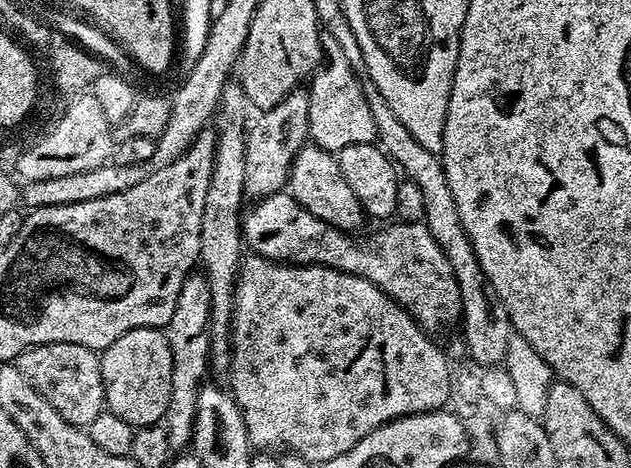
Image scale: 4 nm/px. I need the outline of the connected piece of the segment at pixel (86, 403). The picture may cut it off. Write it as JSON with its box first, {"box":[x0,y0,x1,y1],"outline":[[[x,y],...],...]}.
{"box":[16,344,107,429],"outline":[[[44,344],[33,347],[23,353],[16,360],[18,372],[26,378],[31,387],[35,387],[43,397],[48,400],[51,407],[60,413],[64,421],[68,421],[73,427],[88,429],[107,410],[106,405],[106,378],[102,375],[102,360],[99,352],[84,348],[81,345],[72,344]]]}

